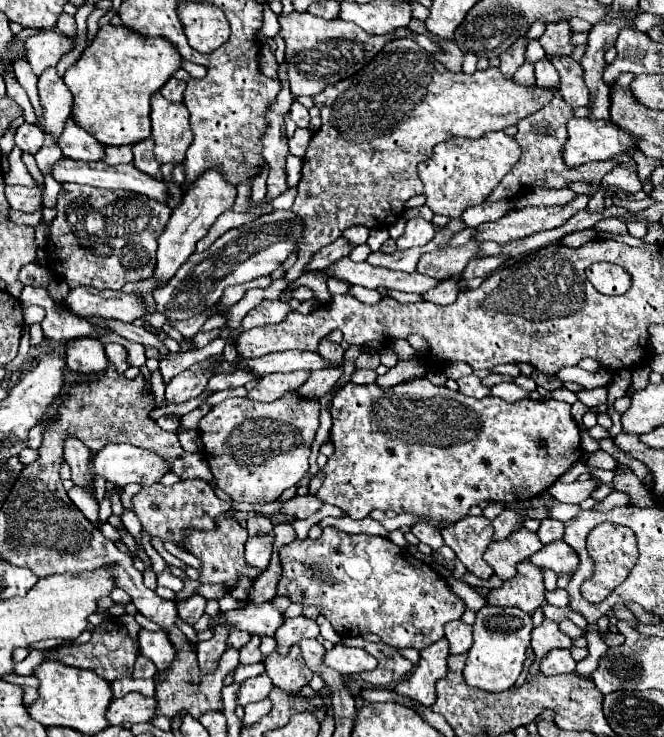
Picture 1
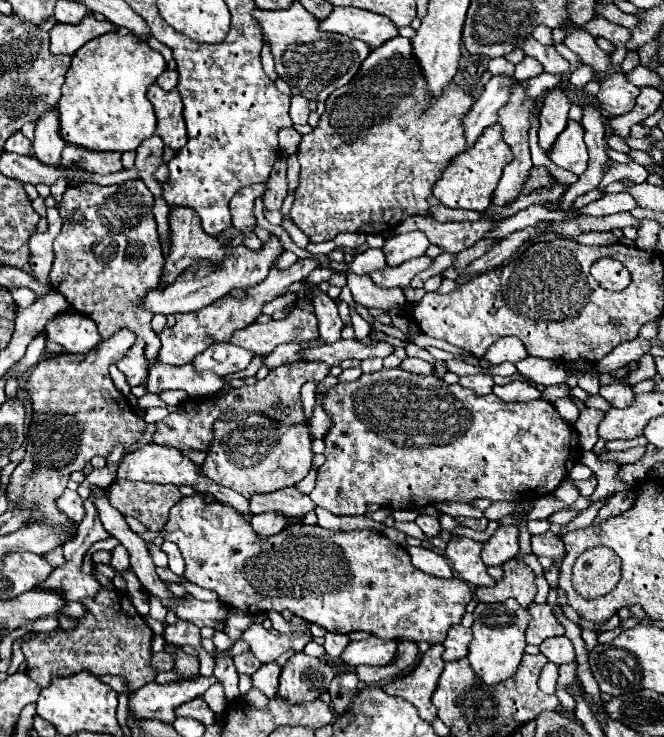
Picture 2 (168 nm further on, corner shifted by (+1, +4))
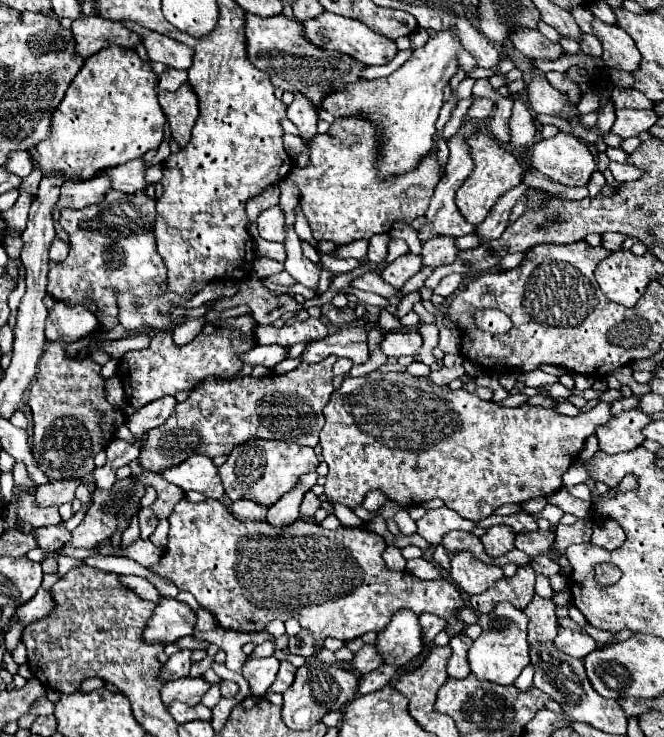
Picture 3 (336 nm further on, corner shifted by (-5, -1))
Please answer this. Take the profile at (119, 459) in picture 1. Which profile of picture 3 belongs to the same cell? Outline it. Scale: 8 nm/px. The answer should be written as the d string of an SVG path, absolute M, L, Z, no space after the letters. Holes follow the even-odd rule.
M188 457L180 465L164 469L160 475L162 479L178 485L182 491L198 491L212 499L224 497L224 489L218 479L218 467L212 463L210 457Z

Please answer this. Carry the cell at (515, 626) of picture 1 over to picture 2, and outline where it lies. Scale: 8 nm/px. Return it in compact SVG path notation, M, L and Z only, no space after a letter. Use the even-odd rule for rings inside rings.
M506 600L506 602L496 602L496 604L478 604L474 610L474 638L468 646L468 660L470 666L474 668L474 672L486 682L486 684L498 684L508 680L522 656L524 656L524 646L526 646L526 638L524 632L528 628L528 622L532 620L532 616L528 614L526 608L522 608L516 600Z

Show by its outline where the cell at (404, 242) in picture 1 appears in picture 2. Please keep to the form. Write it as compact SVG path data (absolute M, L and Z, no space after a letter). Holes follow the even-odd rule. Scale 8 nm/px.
M414 230L414 232L408 232L408 234L388 238L382 252L386 256L388 266L400 266L402 262L408 262L412 258L422 256L428 246L430 246L428 238L422 232Z

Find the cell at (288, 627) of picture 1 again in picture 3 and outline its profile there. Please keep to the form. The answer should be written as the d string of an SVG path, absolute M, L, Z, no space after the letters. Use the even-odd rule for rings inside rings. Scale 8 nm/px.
M276 655L260 657L260 659L248 659L244 663L242 675L248 679L254 695L264 695L268 691L270 683L276 679L278 667L280 667L280 659L276 659Z

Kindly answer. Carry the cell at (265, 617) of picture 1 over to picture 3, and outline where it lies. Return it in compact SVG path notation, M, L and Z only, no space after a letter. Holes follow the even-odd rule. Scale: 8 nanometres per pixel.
M160 595L160 601L154 609L154 615L144 631L148 643L174 643L180 637L186 637L194 631L196 613L190 605L178 599L166 599Z

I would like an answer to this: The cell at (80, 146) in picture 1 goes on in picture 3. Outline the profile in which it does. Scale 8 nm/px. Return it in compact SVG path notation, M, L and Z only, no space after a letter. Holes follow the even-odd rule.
M134 159L134 161L124 163L124 165L110 167L110 169L102 171L100 175L108 177L110 185L118 191L124 191L124 193L134 193L134 191L140 191L146 187L142 159Z

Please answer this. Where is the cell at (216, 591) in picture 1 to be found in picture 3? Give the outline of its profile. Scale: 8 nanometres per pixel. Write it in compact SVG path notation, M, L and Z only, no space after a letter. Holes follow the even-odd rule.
M138 539L128 549L116 549L116 551L112 551L112 547L104 547L102 555L126 555L126 557L134 559L136 563L140 563L144 567L154 567L154 565L160 563L160 559L162 559L164 553L156 545L152 545L150 541Z

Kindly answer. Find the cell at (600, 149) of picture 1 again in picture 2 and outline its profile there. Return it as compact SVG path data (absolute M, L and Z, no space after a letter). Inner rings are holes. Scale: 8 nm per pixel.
M568 120L568 126L552 144L548 158L556 166L570 170L576 176L584 174L584 170L588 166L588 148L584 144L584 128L578 122Z

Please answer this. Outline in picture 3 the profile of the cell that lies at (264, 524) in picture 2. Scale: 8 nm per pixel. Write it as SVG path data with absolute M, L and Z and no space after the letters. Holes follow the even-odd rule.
M306 473L302 477L302 483L298 483L298 487L294 491L288 491L286 495L282 495L270 509L266 515L266 523L270 523L272 527L286 527L290 523L294 523L298 519L298 503L302 501L302 495L306 491L310 491L312 485L316 485L318 473Z

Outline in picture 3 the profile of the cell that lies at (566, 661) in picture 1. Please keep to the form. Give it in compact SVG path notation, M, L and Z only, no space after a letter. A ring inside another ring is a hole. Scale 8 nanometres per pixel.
M560 629L554 639L554 645L566 655L576 657L576 659L586 657L588 653L596 649L596 641L590 635L580 633L580 631L570 631L570 629Z

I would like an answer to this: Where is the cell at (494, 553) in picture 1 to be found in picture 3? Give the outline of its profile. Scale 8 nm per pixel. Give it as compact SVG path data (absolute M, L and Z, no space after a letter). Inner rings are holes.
M506 525L490 527L486 531L486 535L482 535L482 543L484 543L486 555L490 555L490 557L502 557L502 555L506 555L508 551L514 549L516 531L512 527L506 527Z

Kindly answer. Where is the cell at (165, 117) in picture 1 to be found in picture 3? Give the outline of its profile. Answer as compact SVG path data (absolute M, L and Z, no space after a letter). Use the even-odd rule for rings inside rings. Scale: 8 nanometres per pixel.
M184 83L178 91L158 89L160 107L168 119L172 139L180 149L184 149L190 141L192 125L198 117L198 99L188 83Z

